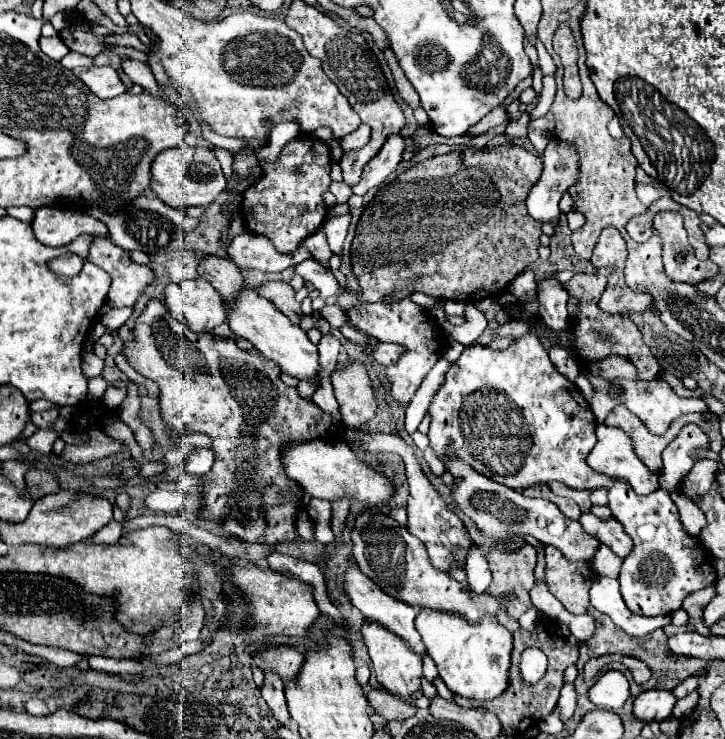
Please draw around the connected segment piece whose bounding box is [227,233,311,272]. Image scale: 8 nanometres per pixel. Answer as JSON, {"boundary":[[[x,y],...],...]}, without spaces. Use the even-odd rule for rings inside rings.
{"boundary":[[[255,233],[237,235],[227,247],[227,253],[240,269],[259,269],[263,272],[281,272],[311,257],[305,245],[299,245],[291,255],[281,255],[275,251],[273,243],[265,237],[255,237]]]}

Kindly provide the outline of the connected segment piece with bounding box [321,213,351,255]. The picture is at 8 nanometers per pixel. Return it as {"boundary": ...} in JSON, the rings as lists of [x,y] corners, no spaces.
{"boundary":[[[345,213],[345,215],[339,215],[339,217],[333,217],[331,221],[325,221],[321,231],[327,235],[327,241],[329,241],[329,247],[333,249],[335,255],[341,253],[343,249],[343,241],[345,241],[345,235],[347,235],[347,227],[351,223],[351,215]]]}

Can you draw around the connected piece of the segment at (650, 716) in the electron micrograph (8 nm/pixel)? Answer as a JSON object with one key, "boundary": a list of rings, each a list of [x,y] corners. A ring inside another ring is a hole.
{"boundary":[[[643,691],[635,703],[633,703],[633,715],[641,723],[651,723],[651,721],[663,721],[671,715],[677,699],[673,697],[671,691]]]}

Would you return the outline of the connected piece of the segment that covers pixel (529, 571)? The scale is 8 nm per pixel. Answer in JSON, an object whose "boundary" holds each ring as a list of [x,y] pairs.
{"boundary":[[[523,545],[517,551],[509,549],[491,549],[487,555],[489,567],[493,571],[493,581],[489,585],[491,595],[501,595],[507,591],[515,593],[515,599],[509,601],[507,609],[513,619],[519,619],[527,609],[533,607],[529,593],[535,587],[535,549]]]}

